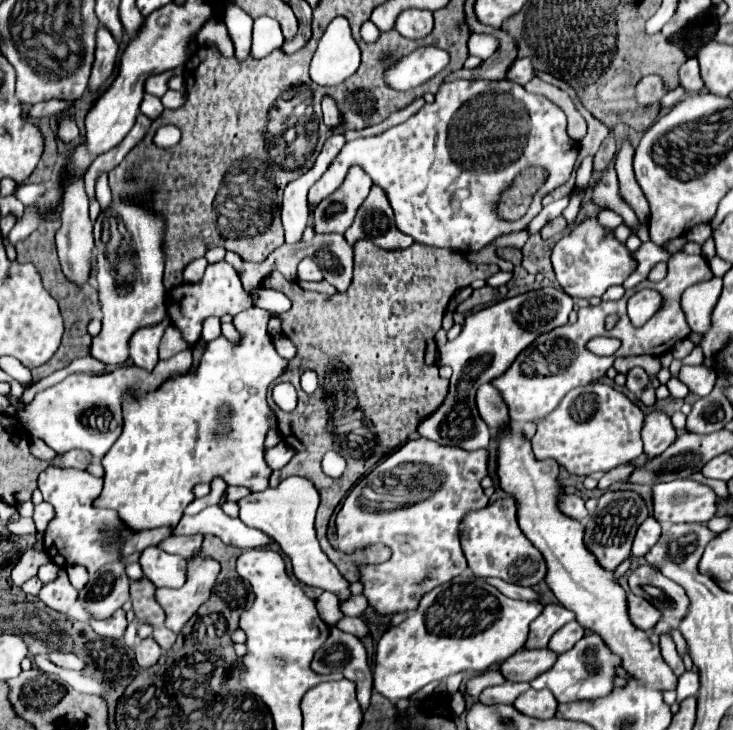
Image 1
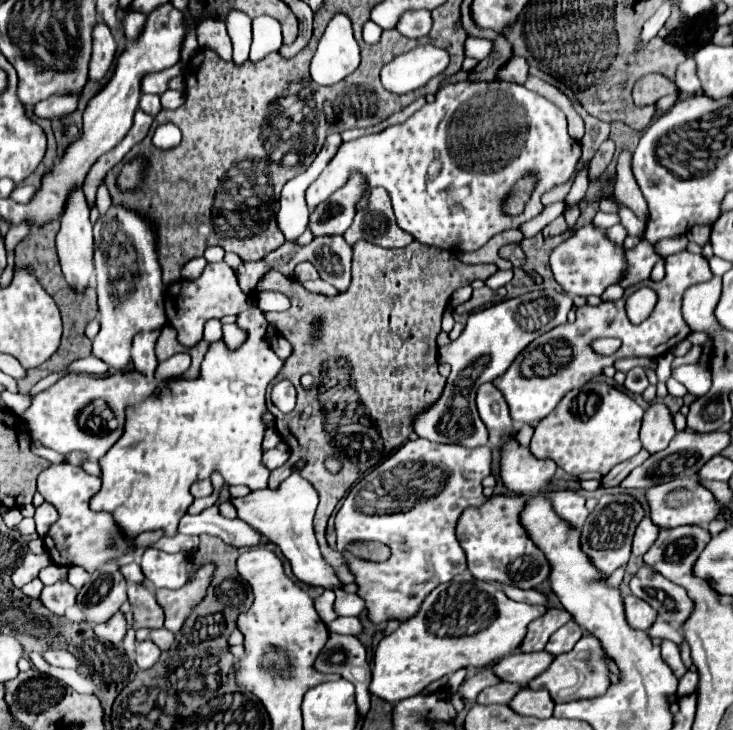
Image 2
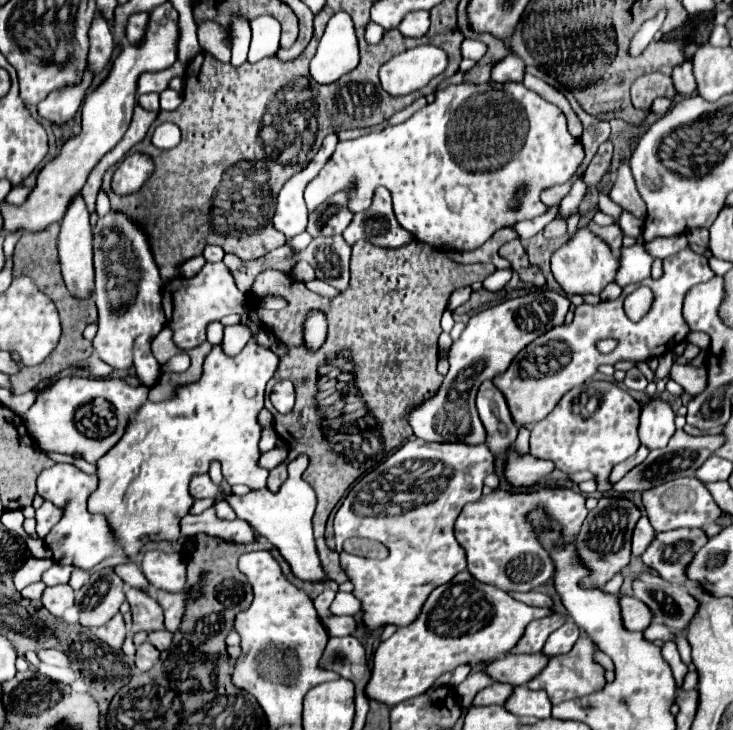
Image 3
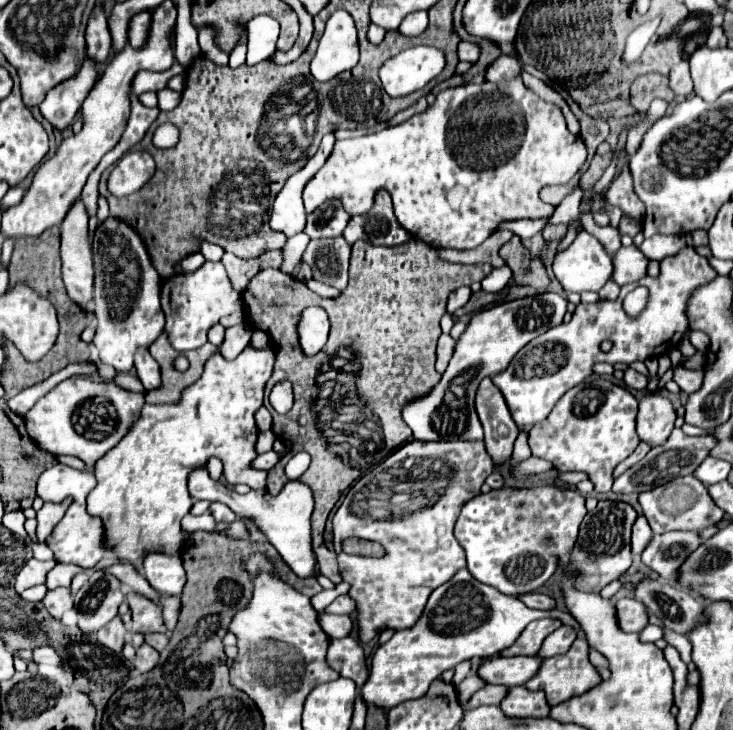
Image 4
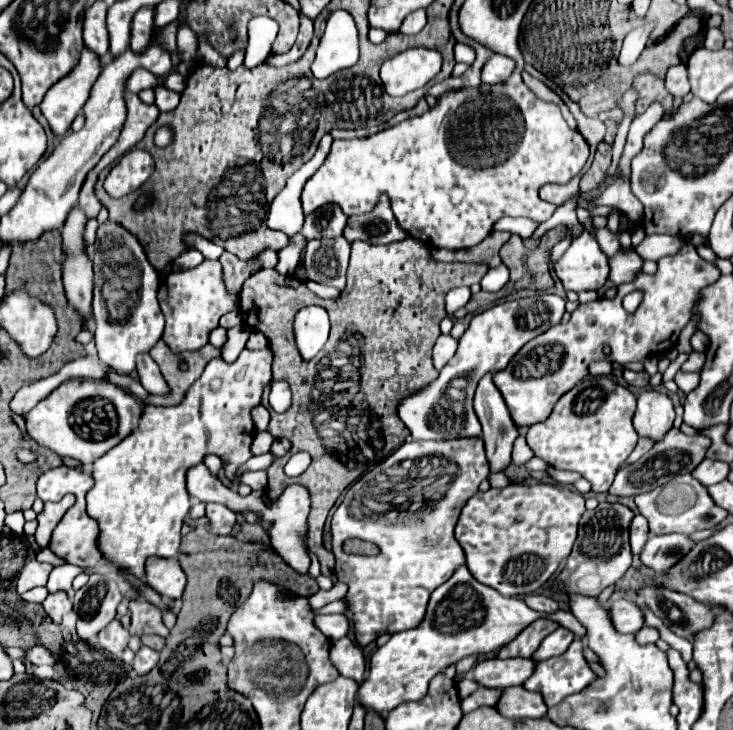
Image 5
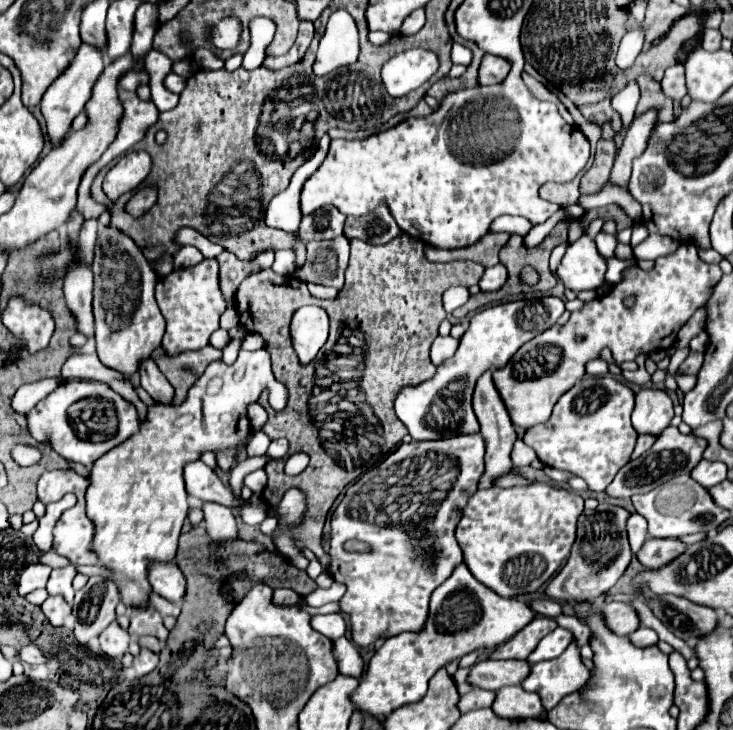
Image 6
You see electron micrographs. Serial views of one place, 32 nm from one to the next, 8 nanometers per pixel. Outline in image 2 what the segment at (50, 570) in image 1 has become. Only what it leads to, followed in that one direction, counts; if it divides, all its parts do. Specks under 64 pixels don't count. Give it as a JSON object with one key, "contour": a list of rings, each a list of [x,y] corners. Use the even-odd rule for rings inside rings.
{"contour":[[[50,564],[48,568],[44,568],[44,570],[40,572],[40,580],[42,580],[44,584],[56,584],[56,582],[68,578],[68,570],[70,570],[70,568],[66,568],[66,566]]]}

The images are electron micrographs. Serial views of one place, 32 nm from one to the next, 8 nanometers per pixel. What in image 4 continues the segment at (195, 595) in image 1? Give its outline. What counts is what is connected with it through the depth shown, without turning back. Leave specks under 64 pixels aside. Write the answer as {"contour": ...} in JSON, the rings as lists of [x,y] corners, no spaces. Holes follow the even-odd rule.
{"contour":[[[160,596],[162,602],[162,610],[164,610],[164,624],[168,630],[172,630],[178,622],[178,606],[180,606],[180,598],[176,596]]]}

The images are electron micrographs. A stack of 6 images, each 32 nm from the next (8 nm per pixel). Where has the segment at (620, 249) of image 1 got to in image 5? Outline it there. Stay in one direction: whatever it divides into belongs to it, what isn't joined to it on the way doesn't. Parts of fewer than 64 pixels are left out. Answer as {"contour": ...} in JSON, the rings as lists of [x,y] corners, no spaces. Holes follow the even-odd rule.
{"contour":[[[582,232],[554,266],[566,290],[600,290],[608,280],[608,258],[592,234]]]}

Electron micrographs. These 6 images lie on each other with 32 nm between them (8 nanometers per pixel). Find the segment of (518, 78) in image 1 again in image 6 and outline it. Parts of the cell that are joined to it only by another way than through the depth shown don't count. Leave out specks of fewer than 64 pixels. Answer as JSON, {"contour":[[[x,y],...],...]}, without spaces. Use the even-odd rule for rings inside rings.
{"contour":[[[484,54],[480,68],[478,68],[478,84],[480,86],[494,86],[500,84],[508,74],[508,62],[492,56],[492,54]]]}

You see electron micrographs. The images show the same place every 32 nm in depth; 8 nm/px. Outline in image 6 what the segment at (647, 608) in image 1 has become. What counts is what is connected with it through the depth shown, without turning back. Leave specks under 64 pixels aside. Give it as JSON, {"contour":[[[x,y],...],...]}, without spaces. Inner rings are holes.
{"contour":[[[610,602],[602,608],[604,622],[608,630],[612,630],[616,636],[626,636],[638,628],[638,616],[632,610],[632,606],[624,602]]]}

